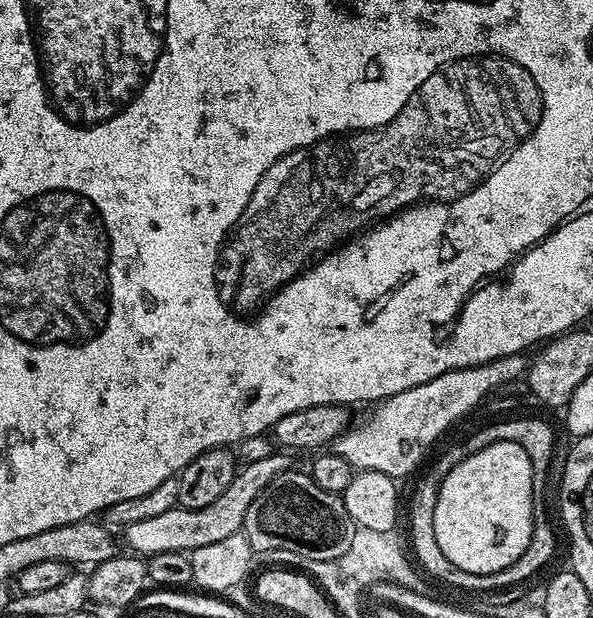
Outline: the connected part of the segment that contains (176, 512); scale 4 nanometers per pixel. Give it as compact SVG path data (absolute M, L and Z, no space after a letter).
M273 454L270 457L250 461L237 471L236 477L210 502L210 506L201 508L175 507L166 510L166 514L157 514L154 518L145 518L143 522L123 525L124 540L128 543L127 551L149 558L164 551L193 552L198 546L207 546L209 542L219 542L221 538L230 538L230 534L241 531L244 527L246 510L250 510L250 502L258 498L258 494L278 474L289 471L290 464L284 456Z

